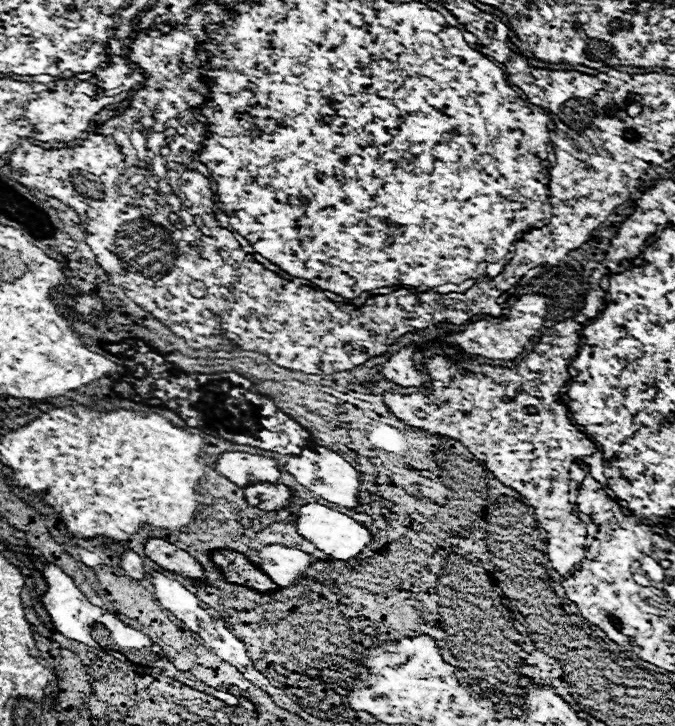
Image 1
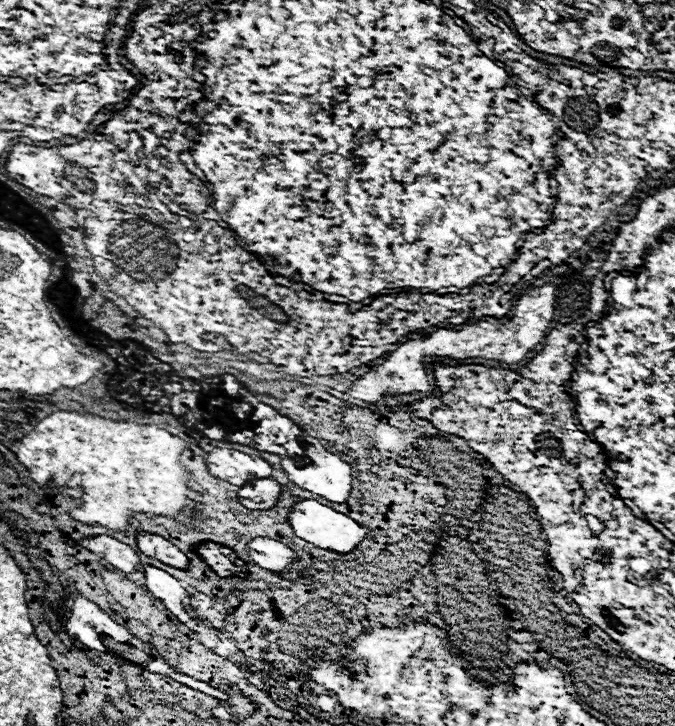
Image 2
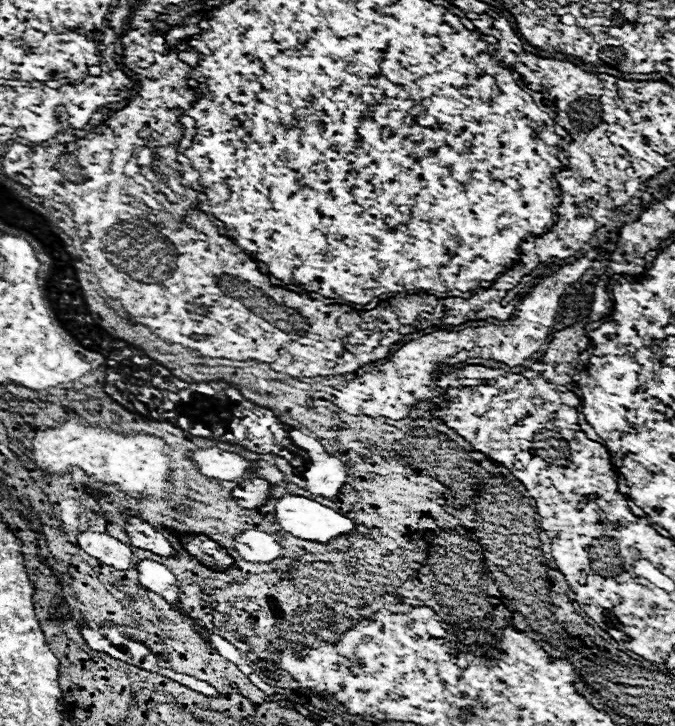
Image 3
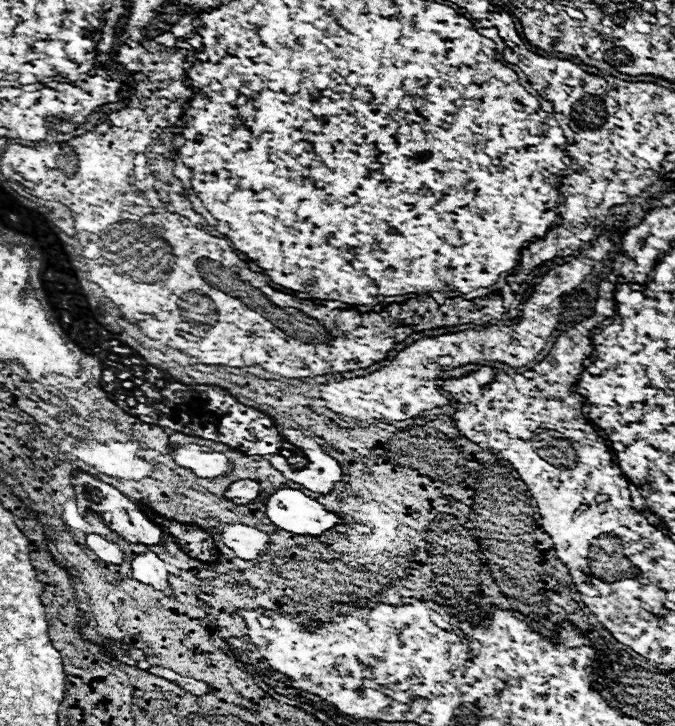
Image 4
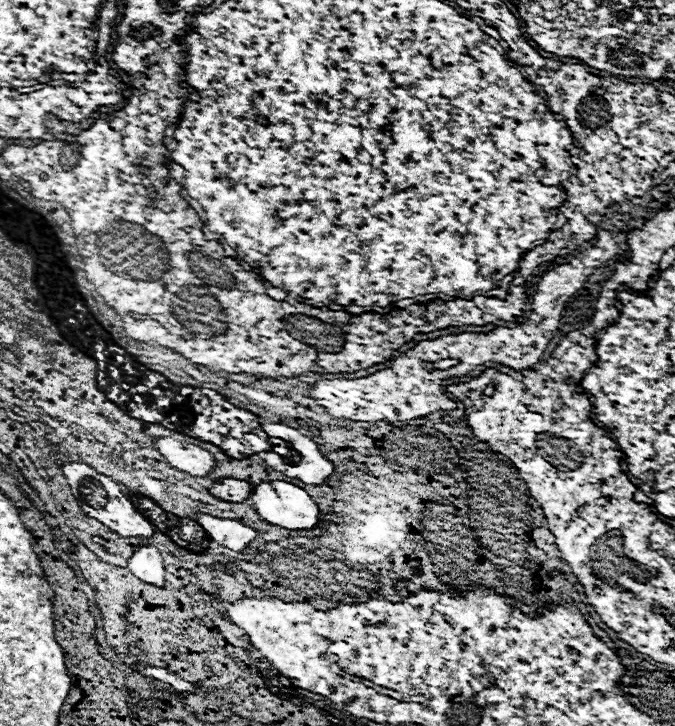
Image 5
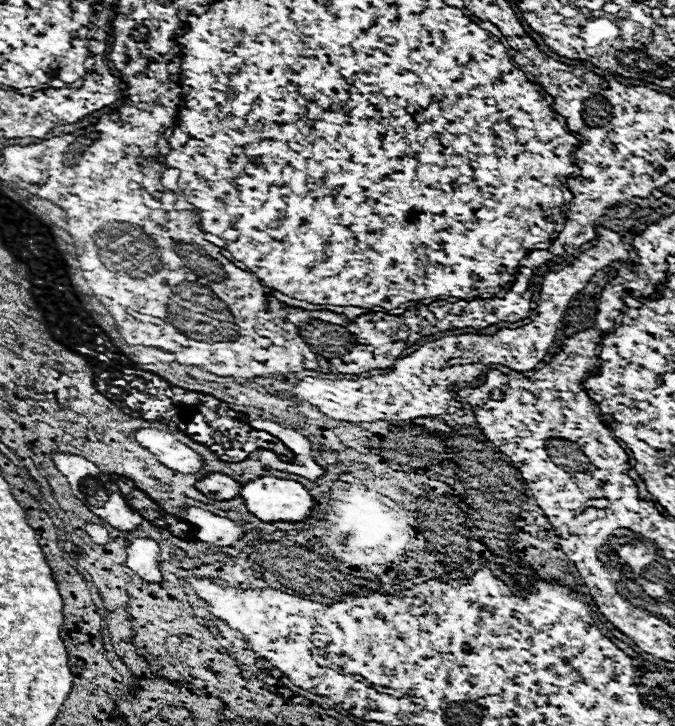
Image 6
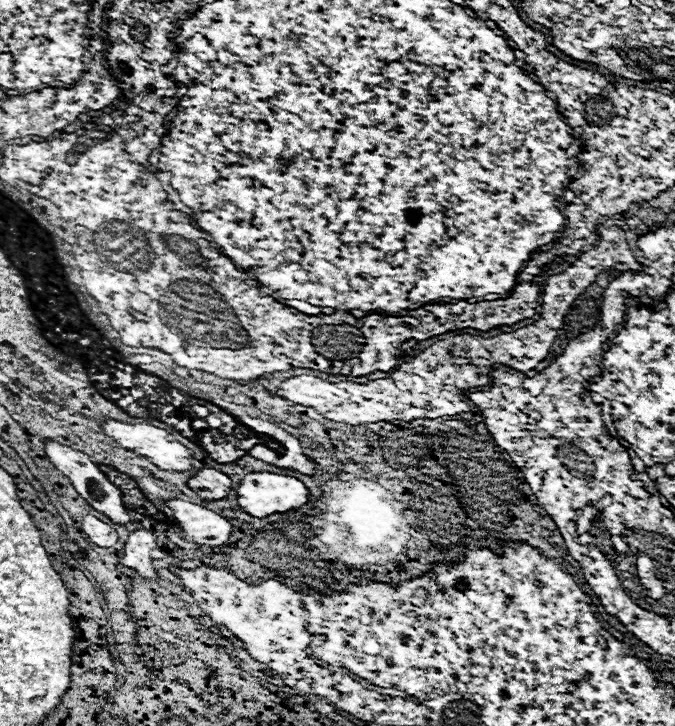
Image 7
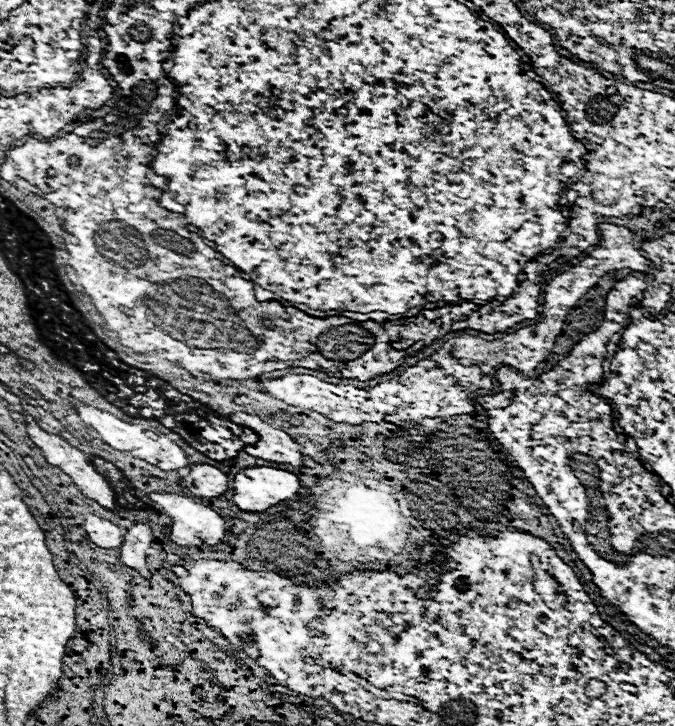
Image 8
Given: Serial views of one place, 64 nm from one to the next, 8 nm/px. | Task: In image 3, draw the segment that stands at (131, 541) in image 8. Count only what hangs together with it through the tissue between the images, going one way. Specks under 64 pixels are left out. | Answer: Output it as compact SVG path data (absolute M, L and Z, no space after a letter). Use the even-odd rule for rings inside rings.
M140 560L136 564L136 570L138 570L138 580L142 586L160 594L166 602L176 604L178 600L176 578L164 564L154 562L154 560Z

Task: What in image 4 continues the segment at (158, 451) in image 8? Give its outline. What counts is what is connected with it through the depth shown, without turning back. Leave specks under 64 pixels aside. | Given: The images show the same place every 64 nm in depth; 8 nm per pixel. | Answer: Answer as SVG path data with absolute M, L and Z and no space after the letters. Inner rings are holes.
M178 444L178 446L170 448L170 452L178 466L188 468L190 472L194 472L200 478L216 478L230 470L226 456L222 456L220 452L214 452L206 446Z

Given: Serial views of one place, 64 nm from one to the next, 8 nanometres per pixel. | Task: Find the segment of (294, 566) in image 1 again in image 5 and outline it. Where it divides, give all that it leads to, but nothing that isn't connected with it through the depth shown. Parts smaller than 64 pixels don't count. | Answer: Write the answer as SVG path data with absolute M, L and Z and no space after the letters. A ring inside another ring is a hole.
M198 512L194 520L204 528L204 534L208 536L208 540L236 552L244 552L244 548L258 536L256 530L240 524L238 520L216 518L204 512Z

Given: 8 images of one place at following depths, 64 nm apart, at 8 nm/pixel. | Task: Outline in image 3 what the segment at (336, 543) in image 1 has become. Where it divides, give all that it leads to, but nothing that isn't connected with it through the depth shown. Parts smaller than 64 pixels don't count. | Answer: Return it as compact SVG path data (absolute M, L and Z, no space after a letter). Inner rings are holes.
M282 494L276 498L274 516L286 532L310 542L328 542L334 536L354 530L350 518L298 494Z

